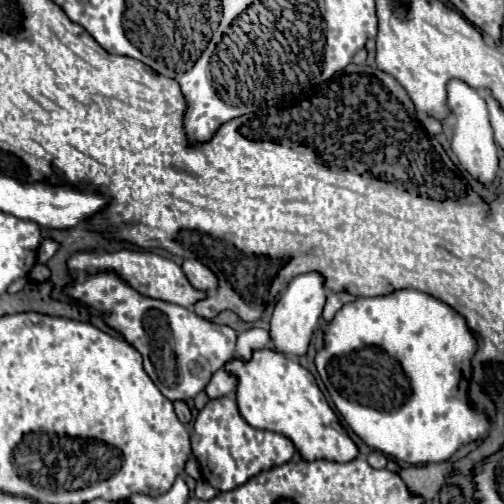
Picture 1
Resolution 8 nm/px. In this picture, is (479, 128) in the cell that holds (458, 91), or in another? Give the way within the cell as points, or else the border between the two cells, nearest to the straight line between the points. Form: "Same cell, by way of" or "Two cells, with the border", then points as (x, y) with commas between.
Same cell, by way of (474, 110)

